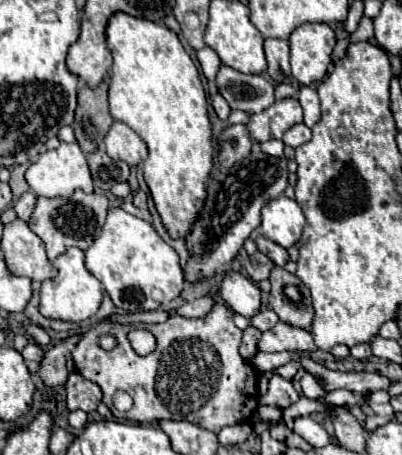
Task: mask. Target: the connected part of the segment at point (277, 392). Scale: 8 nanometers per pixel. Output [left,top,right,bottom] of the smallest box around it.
[260,375,300,409]

